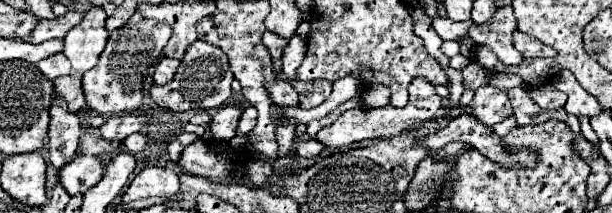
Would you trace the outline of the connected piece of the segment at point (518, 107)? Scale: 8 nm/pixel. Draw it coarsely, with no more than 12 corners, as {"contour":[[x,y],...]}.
{"contour":[[522,87],[510,89],[518,125],[558,119],[580,135],[578,117],[540,109]]}

